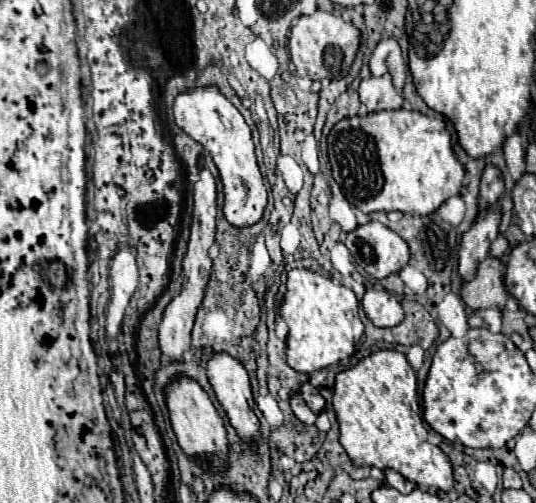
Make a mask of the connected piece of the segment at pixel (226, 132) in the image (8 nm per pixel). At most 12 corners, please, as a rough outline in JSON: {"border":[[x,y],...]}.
{"border":[[217,86],[187,88],[175,124],[209,150],[233,226],[267,190],[251,130]]}

